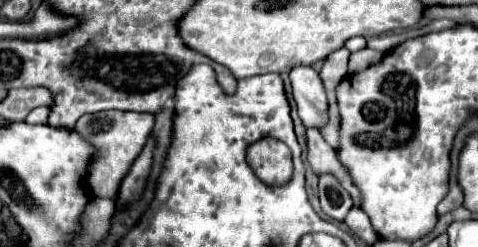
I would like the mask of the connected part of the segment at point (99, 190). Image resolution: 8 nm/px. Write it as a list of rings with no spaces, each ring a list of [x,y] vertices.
[[[99,111],[99,113],[87,113],[79,117],[75,131],[81,133],[87,141],[91,141],[99,153],[95,155],[95,161],[91,163],[89,173],[89,187],[95,197],[117,197],[119,185],[127,171],[131,169],[133,161],[143,151],[151,131],[155,125],[155,115],[151,113],[133,113],[133,111]]]

